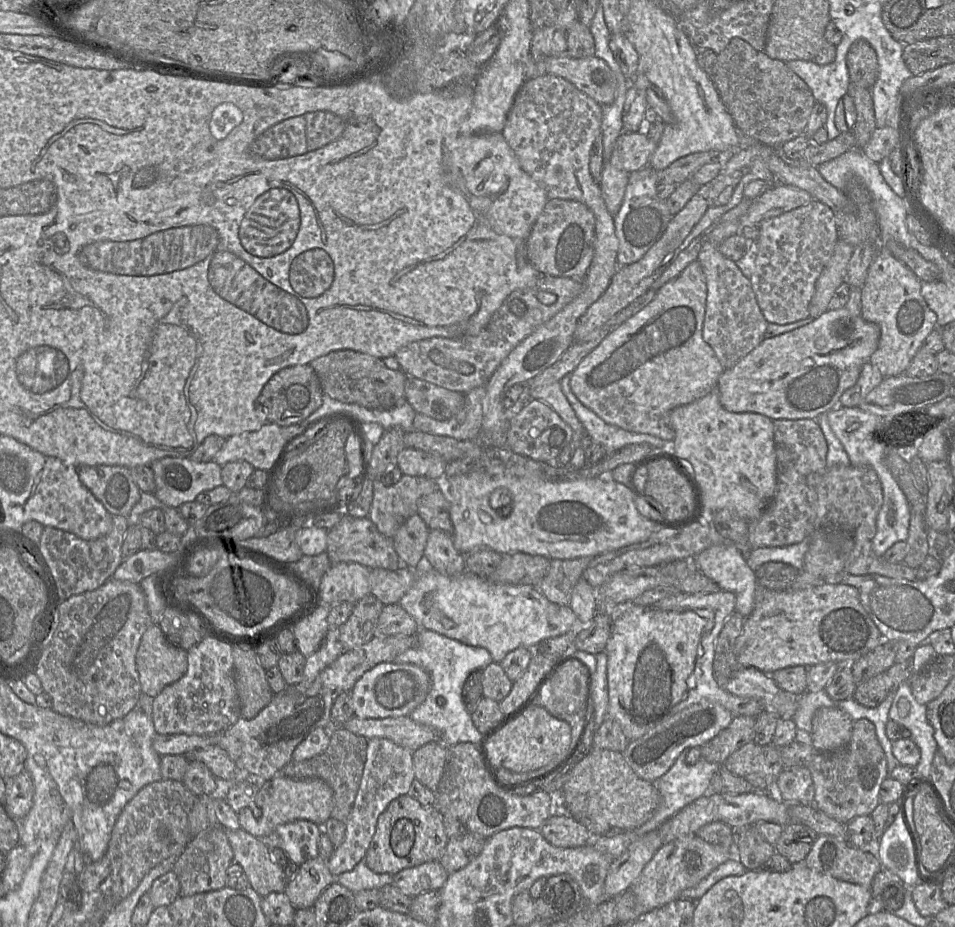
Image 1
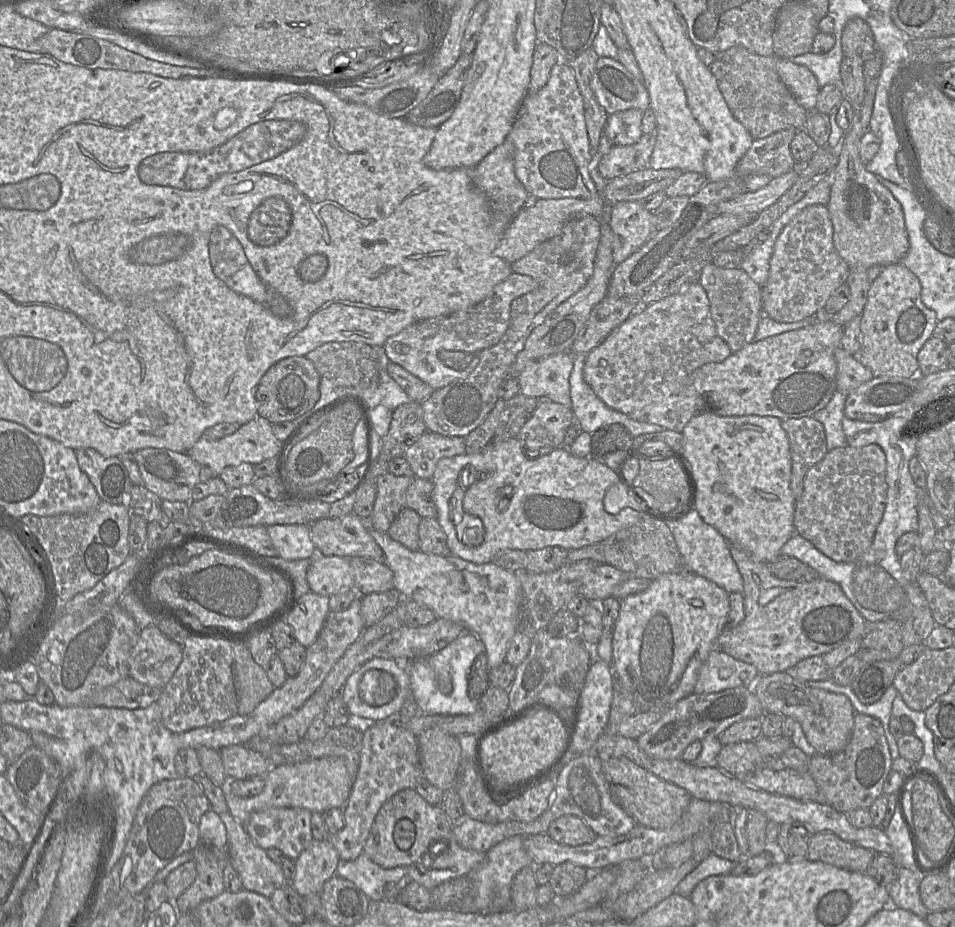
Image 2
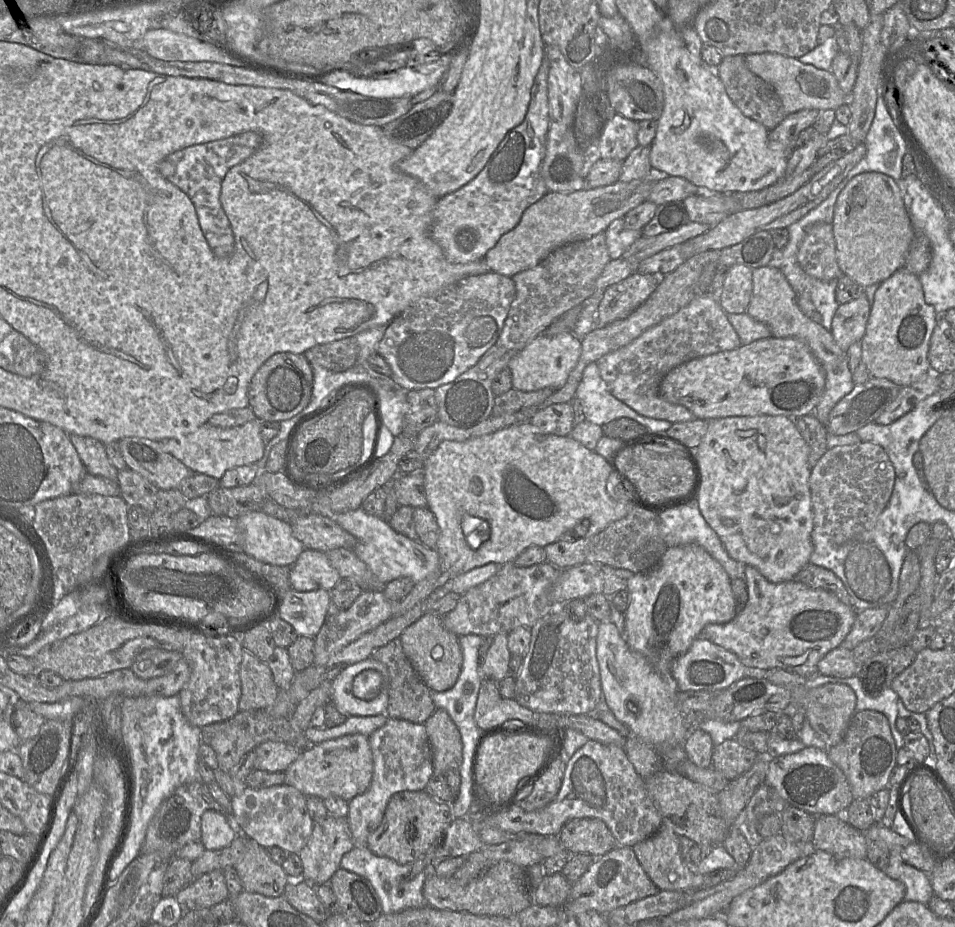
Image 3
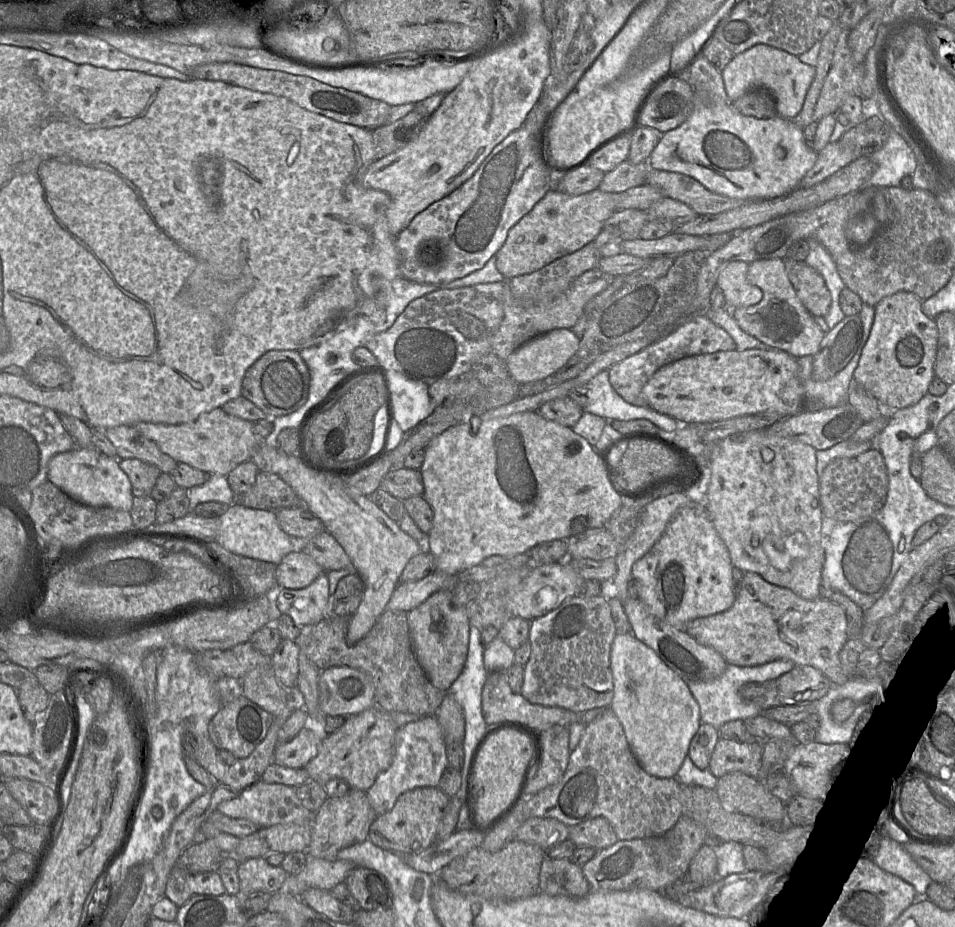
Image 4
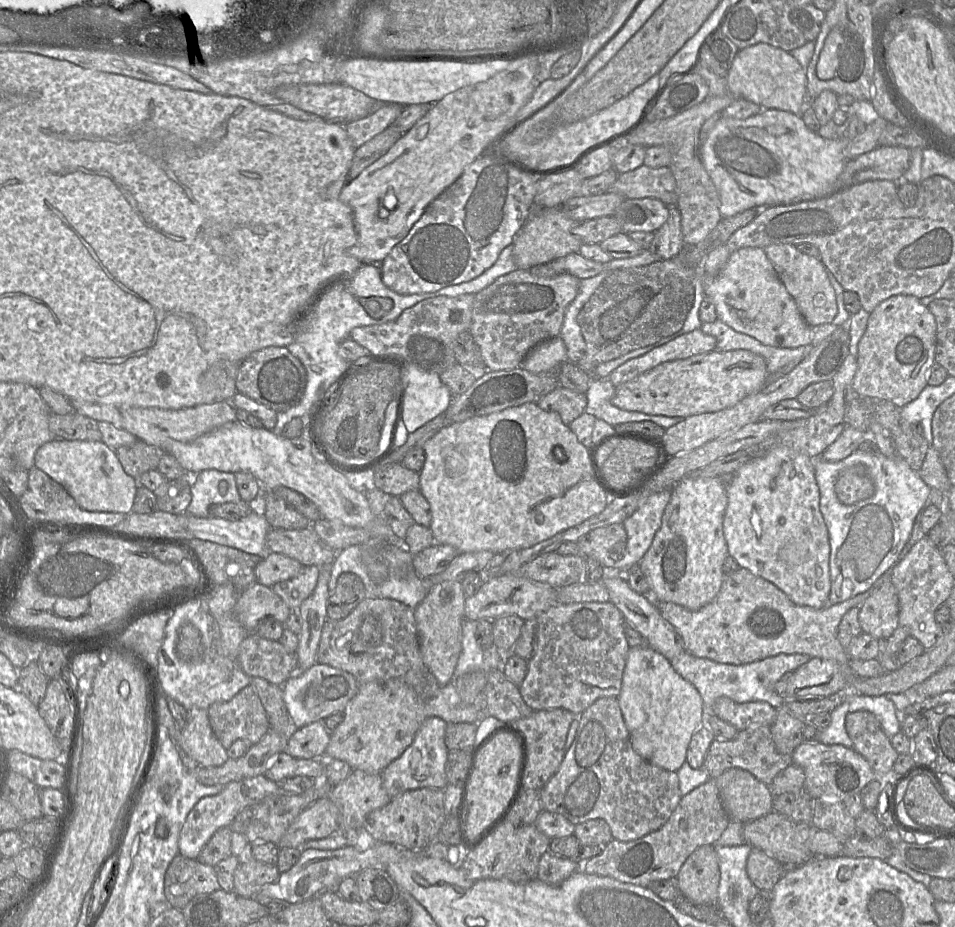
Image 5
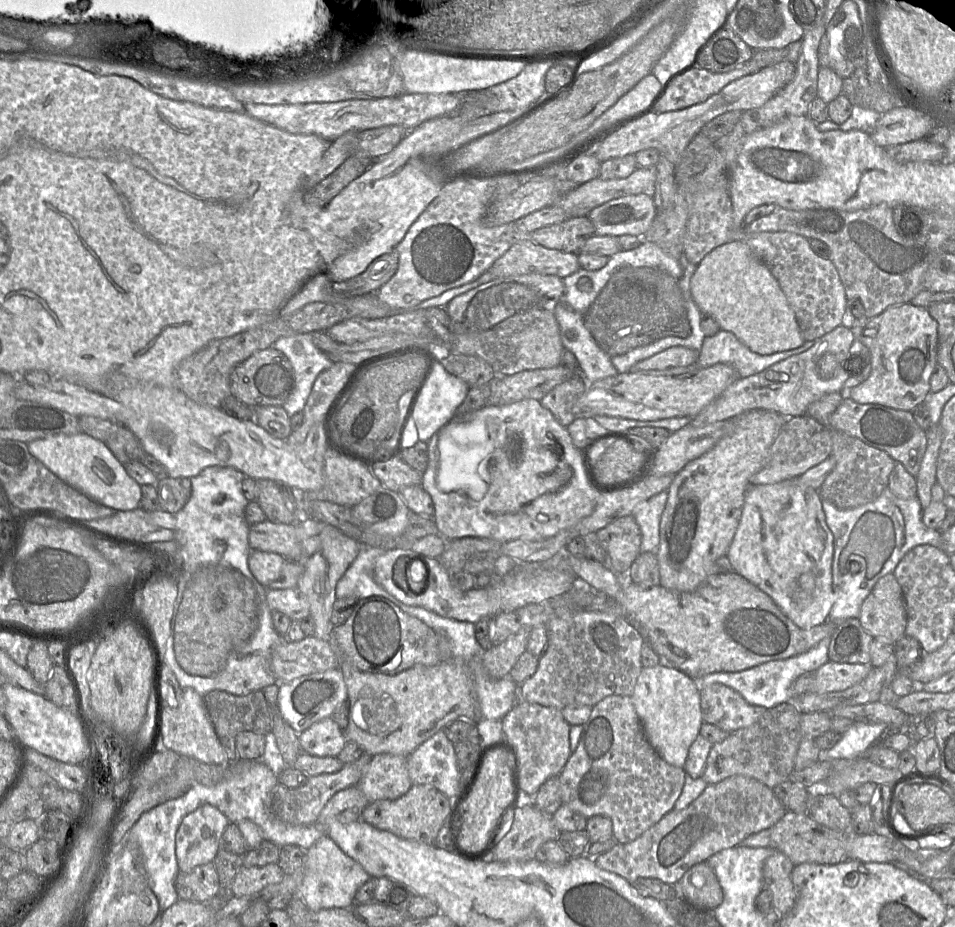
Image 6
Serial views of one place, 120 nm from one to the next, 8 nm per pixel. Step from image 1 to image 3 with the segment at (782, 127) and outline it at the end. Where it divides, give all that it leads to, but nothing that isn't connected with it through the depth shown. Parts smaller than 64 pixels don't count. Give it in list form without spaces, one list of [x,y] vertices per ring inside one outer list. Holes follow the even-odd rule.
[[[724,56],[716,67],[716,73],[729,98],[743,115],[759,122],[769,131],[777,127],[788,116],[773,86],[749,70],[745,56]]]

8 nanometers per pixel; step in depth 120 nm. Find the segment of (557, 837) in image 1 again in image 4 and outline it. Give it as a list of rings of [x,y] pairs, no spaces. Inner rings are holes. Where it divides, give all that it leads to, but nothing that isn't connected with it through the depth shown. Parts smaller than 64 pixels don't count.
[[[595,817],[569,827],[569,840],[578,847],[606,849],[619,839],[611,825],[604,817]]]

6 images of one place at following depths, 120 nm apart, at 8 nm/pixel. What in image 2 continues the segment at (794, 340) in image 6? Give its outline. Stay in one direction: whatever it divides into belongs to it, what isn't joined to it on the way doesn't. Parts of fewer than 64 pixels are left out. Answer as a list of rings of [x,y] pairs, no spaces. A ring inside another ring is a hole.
[[[842,347],[835,350],[834,357],[837,364],[836,391],[848,395],[861,384],[874,378],[857,356],[849,355]]]

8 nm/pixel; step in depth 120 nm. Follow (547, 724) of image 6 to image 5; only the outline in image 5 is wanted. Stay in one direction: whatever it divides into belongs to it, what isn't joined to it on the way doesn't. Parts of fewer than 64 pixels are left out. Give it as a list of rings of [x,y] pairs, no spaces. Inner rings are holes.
[[[551,709],[533,711],[529,717],[513,722],[513,724],[523,732],[527,743],[528,762],[523,781],[524,790],[540,791],[558,771],[568,751],[566,750],[566,739],[573,720],[575,720],[574,714],[570,711],[565,709]]]

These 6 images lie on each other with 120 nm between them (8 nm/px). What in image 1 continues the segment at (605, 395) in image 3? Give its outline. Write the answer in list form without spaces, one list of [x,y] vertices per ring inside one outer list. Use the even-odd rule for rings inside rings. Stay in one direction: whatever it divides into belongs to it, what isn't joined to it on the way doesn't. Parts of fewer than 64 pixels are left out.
[[[572,373],[565,375],[561,389],[577,418],[582,423],[589,439],[601,444],[607,453],[613,453],[627,445],[645,443],[661,450],[657,454],[673,454],[674,442],[666,441],[649,434],[634,433],[606,423],[596,413],[584,406],[574,395],[570,387]]]

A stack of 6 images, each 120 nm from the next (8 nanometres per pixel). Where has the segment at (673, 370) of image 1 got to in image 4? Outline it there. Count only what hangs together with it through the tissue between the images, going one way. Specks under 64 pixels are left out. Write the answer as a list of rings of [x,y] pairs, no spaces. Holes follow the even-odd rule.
[[[697,314],[668,336],[610,367],[608,369],[609,382],[612,388],[626,402],[635,406],[650,408],[642,394],[642,389],[653,374],[661,367],[689,356],[735,349],[735,341],[723,328],[713,323],[705,314]]]

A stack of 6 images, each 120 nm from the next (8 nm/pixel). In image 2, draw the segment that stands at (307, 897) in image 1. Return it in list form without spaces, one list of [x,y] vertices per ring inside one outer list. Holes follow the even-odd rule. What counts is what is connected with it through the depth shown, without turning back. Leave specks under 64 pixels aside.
[[[330,837],[313,840],[295,859],[296,873],[290,884],[301,896],[320,894],[324,884],[336,875],[340,858]]]

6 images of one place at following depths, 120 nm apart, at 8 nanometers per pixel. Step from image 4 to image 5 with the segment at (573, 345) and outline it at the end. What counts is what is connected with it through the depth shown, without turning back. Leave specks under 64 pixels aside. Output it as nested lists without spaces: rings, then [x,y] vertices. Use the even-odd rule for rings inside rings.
[[[560,336],[543,341],[536,345],[524,358],[520,367],[534,374],[554,373],[564,362],[567,362],[567,349]]]

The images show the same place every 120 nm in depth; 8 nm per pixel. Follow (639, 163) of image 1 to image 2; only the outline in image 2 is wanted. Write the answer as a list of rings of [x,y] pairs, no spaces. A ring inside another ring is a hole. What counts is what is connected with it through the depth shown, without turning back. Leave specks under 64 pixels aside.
[[[634,145],[613,146],[599,162],[599,172],[604,179],[611,181],[636,170],[636,149]]]

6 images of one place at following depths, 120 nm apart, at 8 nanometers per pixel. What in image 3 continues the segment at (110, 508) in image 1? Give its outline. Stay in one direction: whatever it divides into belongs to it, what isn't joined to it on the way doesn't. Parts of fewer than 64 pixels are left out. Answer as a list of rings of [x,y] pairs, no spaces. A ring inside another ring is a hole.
[[[75,434],[69,435],[69,438],[89,474],[117,482],[119,471],[108,459],[103,443]]]

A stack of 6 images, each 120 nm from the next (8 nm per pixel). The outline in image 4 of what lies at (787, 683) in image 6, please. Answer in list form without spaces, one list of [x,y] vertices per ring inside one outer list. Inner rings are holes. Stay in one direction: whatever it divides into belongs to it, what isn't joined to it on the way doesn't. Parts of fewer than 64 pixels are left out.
[[[785,659],[774,660],[758,666],[736,666],[728,664],[720,677],[709,682],[688,682],[687,685],[699,705],[701,722],[710,724],[718,729],[728,721],[744,721],[764,711],[759,706],[744,701],[741,698],[739,690],[743,685],[778,678],[794,667],[795,664],[792,661]]]

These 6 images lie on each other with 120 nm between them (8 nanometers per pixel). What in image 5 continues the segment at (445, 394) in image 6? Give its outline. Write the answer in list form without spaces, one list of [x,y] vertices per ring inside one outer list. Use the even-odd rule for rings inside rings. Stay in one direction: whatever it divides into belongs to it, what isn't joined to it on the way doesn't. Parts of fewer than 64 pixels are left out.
[[[413,364],[403,366],[401,402],[397,404],[400,405],[400,418],[409,434],[444,413],[452,399],[453,396],[450,390],[442,383],[440,374],[423,370]]]

